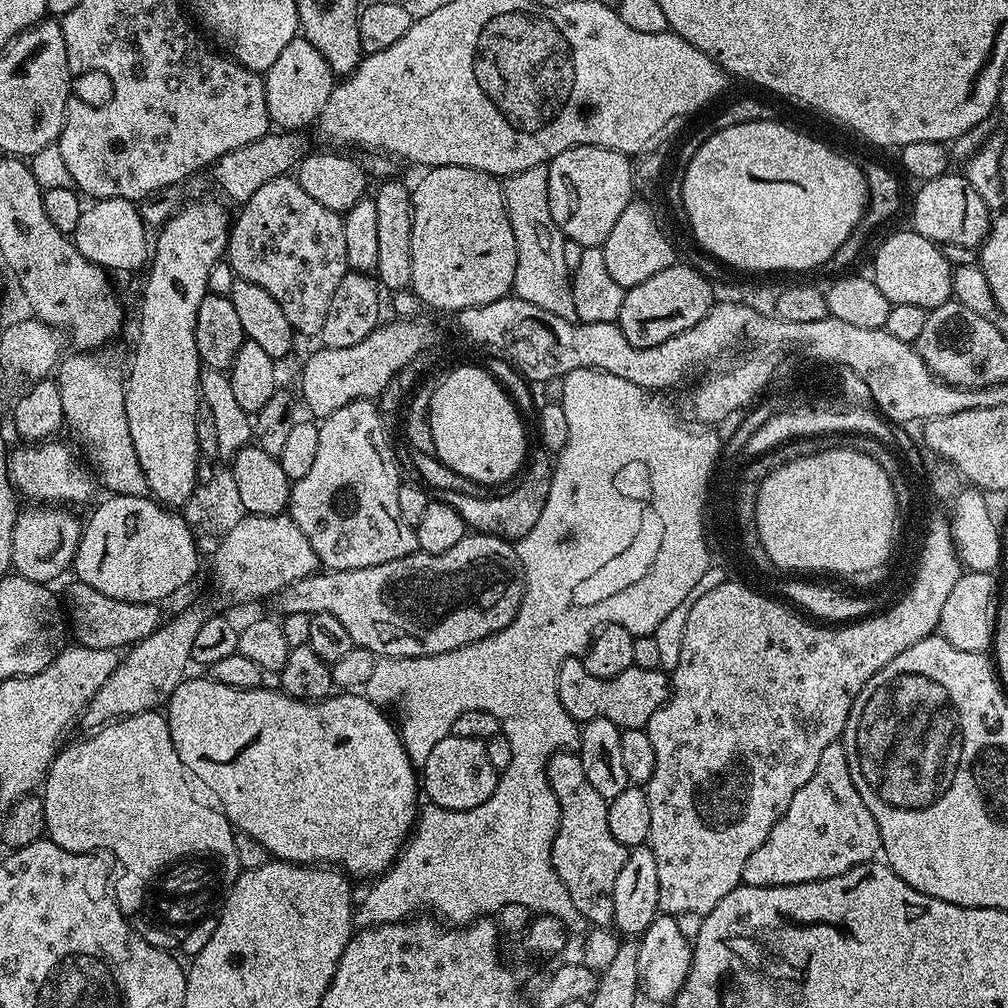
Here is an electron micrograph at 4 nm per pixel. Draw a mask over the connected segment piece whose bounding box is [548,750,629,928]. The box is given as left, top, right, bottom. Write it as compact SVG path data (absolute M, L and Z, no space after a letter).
M565 750L552 755L548 763L548 781L560 807L560 821L552 843L554 870L558 878L562 878L562 886L566 886L570 893L570 902L574 902L574 910L585 916L589 925L608 928L614 918L614 882L618 878L618 870L622 870L626 862L629 849L624 848L622 842L614 838L614 834L610 834L610 822L606 822L608 801L602 798L602 794L598 794L598 790L594 790L594 786L590 786L586 770L582 770L582 762L575 751Z

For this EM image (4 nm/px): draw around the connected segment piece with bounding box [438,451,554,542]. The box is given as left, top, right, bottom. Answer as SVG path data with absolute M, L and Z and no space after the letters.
M543 451L535 452L531 453L519 477L520 485L517 488L509 487L502 496L469 498L467 494L454 494L454 490L442 490L438 493L438 498L446 506L454 506L454 510L462 514L465 525L473 533L481 536L497 536L500 540L509 542L519 542L523 536L530 534L530 530L534 530L534 522L538 522L538 517L546 507L546 498L550 498L554 464Z

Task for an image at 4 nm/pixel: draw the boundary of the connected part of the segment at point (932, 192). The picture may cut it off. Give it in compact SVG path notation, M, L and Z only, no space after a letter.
M945 174L933 180L923 181L916 192L916 201L912 204L911 227L927 240L941 246L957 244L960 248L979 249L988 237L990 227L990 209L962 174Z

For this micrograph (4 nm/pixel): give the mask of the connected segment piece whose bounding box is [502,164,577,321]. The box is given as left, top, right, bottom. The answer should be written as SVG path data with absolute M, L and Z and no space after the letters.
M543 164L530 166L530 170L522 170L507 177L502 187L504 205L508 211L510 226L514 230L514 242L518 250L518 266L514 270L512 292L518 298L534 302L534 306L542 306L542 310L550 310L550 314L558 314L558 318L575 321L577 317L572 277L566 266L564 249L566 237L550 214L547 167Z

